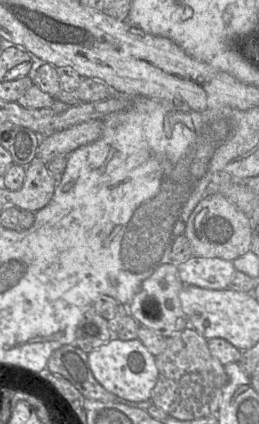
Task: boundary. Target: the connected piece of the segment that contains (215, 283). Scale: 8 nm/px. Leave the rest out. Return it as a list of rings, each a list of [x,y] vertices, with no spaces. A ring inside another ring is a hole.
[[[193,256],[178,265],[178,273],[184,285],[211,290],[227,289],[236,269],[233,262],[219,258]]]

